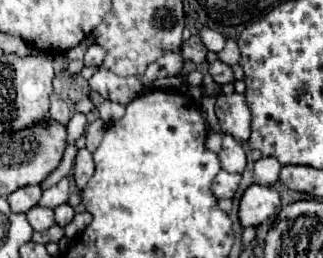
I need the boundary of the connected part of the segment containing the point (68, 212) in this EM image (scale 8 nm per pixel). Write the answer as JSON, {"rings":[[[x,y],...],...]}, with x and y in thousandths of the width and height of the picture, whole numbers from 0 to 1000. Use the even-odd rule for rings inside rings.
{"rings":[[[192,791],[192,798],[167,806],[167,853],[173,853],[180,876],[204,876],[223,845],[229,845],[229,814],[223,814],[223,798]]]}

